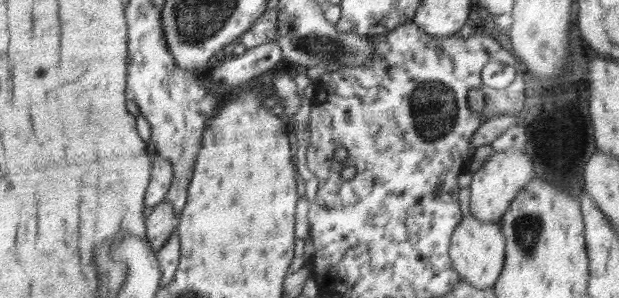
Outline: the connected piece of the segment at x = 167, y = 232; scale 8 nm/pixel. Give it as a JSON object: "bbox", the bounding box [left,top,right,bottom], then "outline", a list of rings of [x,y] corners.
{"bbox":[145,200,176,253],"outline":[[[166,200],[157,204],[152,213],[145,218],[147,240],[150,242],[154,253],[160,250],[168,237],[172,235],[174,223],[176,223],[174,208]]]}

